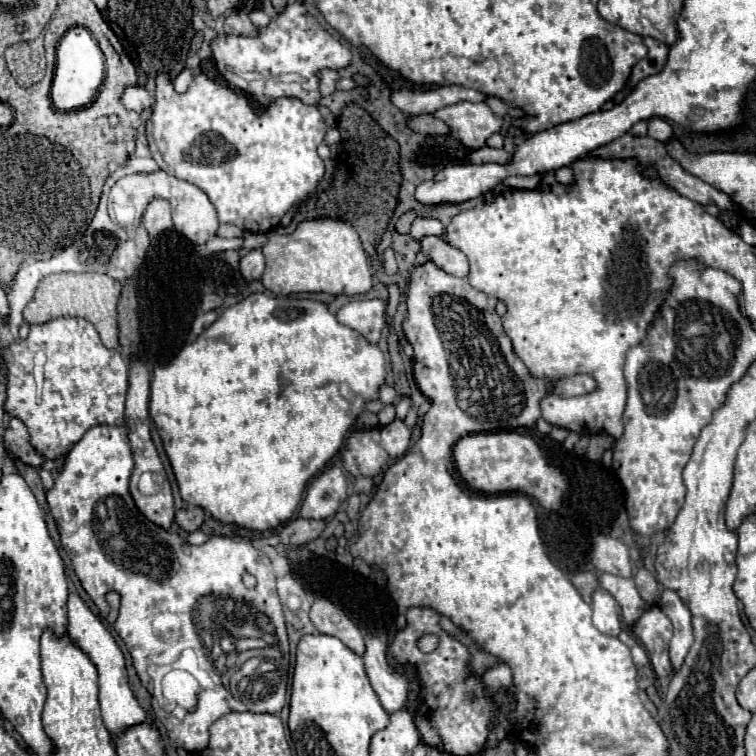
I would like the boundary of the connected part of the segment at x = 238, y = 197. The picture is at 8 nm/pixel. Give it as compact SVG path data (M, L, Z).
M160 72L155 84L156 104L146 124L148 148L154 160L156 150L160 152L176 178L206 192L218 212L218 222L268 232L290 206L306 200L324 176L316 148L324 142L326 128L316 106L302 104L298 98L278 98L266 110L256 112L242 90L216 82L204 72L194 76L184 94L174 90L168 72Z

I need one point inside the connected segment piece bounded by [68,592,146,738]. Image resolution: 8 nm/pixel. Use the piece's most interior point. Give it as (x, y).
(119, 708)

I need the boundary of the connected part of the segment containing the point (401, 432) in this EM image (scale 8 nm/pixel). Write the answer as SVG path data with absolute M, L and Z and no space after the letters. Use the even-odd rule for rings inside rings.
M394 420L388 426L380 428L380 446L392 456L402 458L410 444L410 430L402 420Z

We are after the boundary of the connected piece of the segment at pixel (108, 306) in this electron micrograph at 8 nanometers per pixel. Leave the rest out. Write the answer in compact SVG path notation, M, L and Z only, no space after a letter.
M52 274L38 284L34 300L24 310L24 318L28 324L44 324L62 316L84 318L98 330L102 344L114 350L118 348L116 304L118 304L120 290L122 290L122 282L106 274Z

